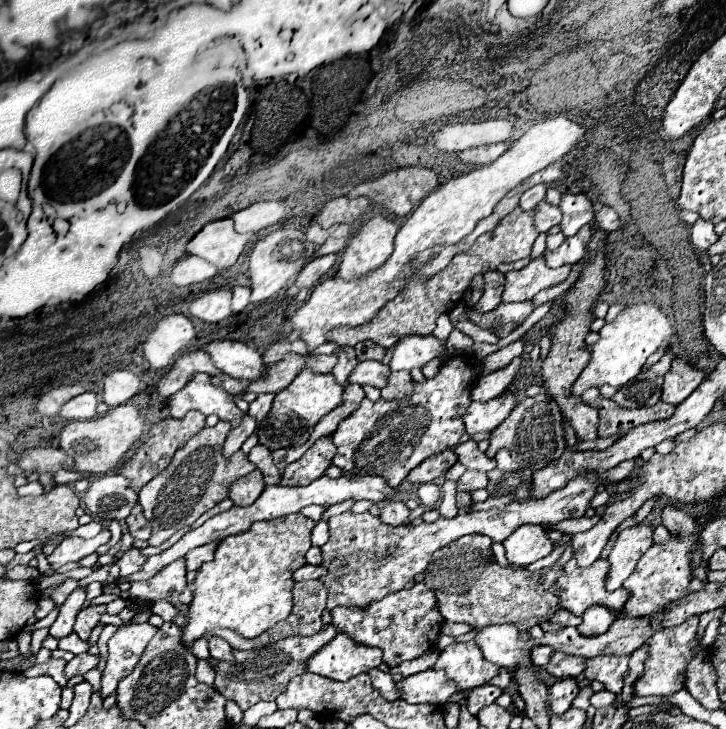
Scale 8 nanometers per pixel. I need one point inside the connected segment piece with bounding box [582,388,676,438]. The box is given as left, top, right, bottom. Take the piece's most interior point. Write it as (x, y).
(614, 421)

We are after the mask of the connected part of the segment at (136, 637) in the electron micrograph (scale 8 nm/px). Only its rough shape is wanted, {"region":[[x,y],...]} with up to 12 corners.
{"region":[[120,626],[108,640],[102,698],[136,668],[158,628]]}

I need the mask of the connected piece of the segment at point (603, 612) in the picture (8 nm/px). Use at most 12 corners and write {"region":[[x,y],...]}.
{"region":[[604,606],[584,612],[578,626],[582,636],[598,636],[616,620]]}

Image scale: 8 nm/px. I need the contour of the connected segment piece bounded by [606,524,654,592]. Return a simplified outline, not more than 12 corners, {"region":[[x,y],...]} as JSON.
{"region":[[652,526],[618,532],[606,588],[618,590],[654,544]]}

